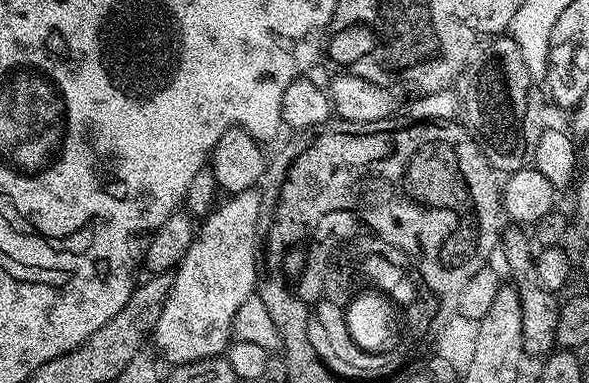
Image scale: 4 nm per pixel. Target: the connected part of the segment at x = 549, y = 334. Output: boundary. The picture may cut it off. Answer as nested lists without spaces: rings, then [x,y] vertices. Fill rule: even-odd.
[[[505,228],[502,233],[502,253],[504,249],[504,261],[512,272],[511,280],[520,290],[522,299],[522,347],[529,358],[543,359],[557,348],[556,328],[558,327],[558,315],[562,304],[561,298],[542,287],[536,278],[536,262],[534,260],[534,248],[528,242],[528,237],[523,228]]]

